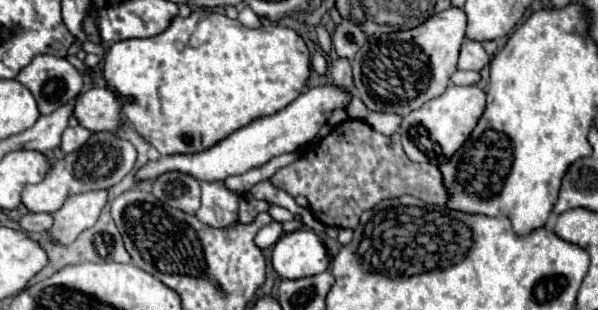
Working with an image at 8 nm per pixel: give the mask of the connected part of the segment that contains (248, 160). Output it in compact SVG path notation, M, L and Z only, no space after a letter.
M334 83L306 89L298 99L294 99L282 111L262 117L262 119L256 119L254 123L234 131L234 135L228 135L222 143L218 143L218 147L210 147L210 151L202 151L202 155L162 157L160 161L154 161L154 163L148 163L146 167L142 167L136 173L136 179L154 179L166 171L182 171L182 173L196 177L198 181L224 181L230 175L242 175L248 169L264 165L266 161L270 161L276 155L292 153L292 151L308 145L310 141L314 141L314 137L326 125L332 111L344 109L350 103L350 99L352 99L350 91L346 91L344 87L338 87Z

